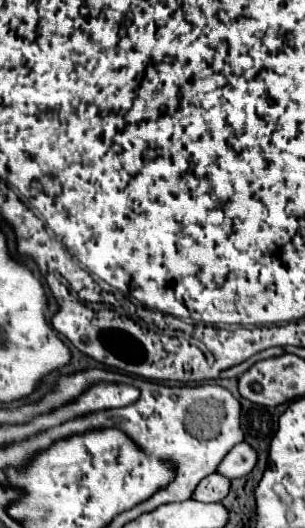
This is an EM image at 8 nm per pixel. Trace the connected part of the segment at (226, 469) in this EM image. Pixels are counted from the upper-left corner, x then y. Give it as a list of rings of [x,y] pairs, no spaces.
[[[238,443],[216,467],[216,473],[220,473],[226,479],[244,477],[252,471],[256,465],[256,451],[248,443]]]

